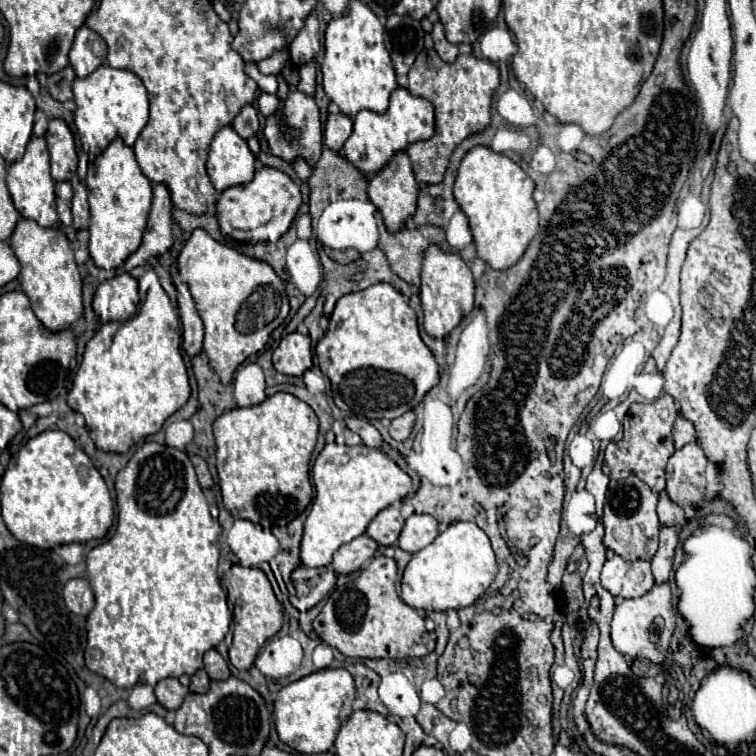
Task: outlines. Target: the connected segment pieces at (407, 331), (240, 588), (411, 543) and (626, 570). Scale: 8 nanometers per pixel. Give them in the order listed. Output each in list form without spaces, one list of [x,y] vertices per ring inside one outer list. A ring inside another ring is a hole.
[[[377,283],[363,291],[343,295],[335,305],[329,329],[317,343],[315,353],[321,371],[331,381],[335,405],[365,419],[395,419],[419,405],[425,393],[439,383],[439,367],[419,337],[417,315],[409,307],[407,297],[389,283]]]
[[[233,565],[227,581],[227,597],[233,603],[233,641],[228,651],[229,662],[238,670],[253,667],[253,661],[261,649],[261,645],[273,637],[283,625],[283,611],[275,593],[271,589],[269,579],[257,567],[241,567]]]
[[[413,513],[403,525],[403,531],[399,535],[399,547],[407,553],[421,551],[439,535],[437,527],[439,523],[435,517]]]
[[[611,555],[601,571],[601,585],[613,595],[623,599],[643,597],[653,585],[649,561],[623,561],[619,555]]]

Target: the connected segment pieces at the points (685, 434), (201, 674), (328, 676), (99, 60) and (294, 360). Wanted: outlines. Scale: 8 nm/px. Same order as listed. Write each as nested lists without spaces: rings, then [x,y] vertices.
[[[677,417],[675,427],[673,427],[673,441],[675,441],[675,449],[681,449],[687,443],[695,441],[695,427],[691,425],[691,421]]]
[[[199,669],[193,677],[191,677],[191,685],[189,685],[189,689],[193,691],[193,693],[207,693],[209,691],[209,677],[207,677],[207,673],[203,671],[203,669]]]
[[[321,669],[295,683],[285,685],[273,703],[275,729],[279,733],[279,739],[303,755],[329,751],[341,723],[353,713],[353,699],[355,683],[351,673],[345,669]]]
[[[81,27],[75,35],[73,47],[69,51],[69,63],[75,69],[77,77],[91,75],[107,59],[105,41],[91,29]]]
[[[289,333],[281,339],[279,347],[273,351],[273,367],[291,377],[301,377],[313,363],[311,363],[311,339],[309,335]]]

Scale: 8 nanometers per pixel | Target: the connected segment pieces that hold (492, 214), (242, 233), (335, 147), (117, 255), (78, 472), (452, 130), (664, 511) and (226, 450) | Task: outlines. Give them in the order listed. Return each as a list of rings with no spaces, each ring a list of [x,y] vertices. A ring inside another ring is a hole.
[[[479,145],[463,157],[453,195],[469,219],[477,257],[489,267],[497,271],[513,267],[535,237],[539,229],[539,213],[535,207],[533,189],[533,179],[515,161],[491,151],[489,147]]]
[[[263,167],[255,173],[253,181],[247,185],[237,185],[225,189],[217,201],[215,217],[219,221],[221,235],[225,239],[235,239],[241,243],[265,243],[265,241],[279,241],[281,235],[287,233],[291,221],[295,219],[301,205],[301,191],[299,187],[281,171]]]
[[[331,113],[327,117],[325,123],[325,131],[323,131],[323,143],[331,149],[331,151],[341,151],[347,137],[353,131],[353,121],[351,117],[343,115],[343,113]]]
[[[113,141],[89,165],[85,185],[89,191],[89,207],[91,207],[91,219],[89,219],[91,259],[99,269],[105,271],[119,269],[125,263],[125,259],[131,253],[135,253],[141,245],[153,197],[151,181],[147,181],[143,171],[139,169],[133,149],[127,149],[127,145],[119,145],[119,141]]]
[[[57,429],[29,439],[19,453],[11,457],[1,479],[1,513],[15,539],[39,549],[55,549],[67,543],[103,539],[113,525],[113,501],[101,473],[91,465],[91,459],[79,447],[75,447],[73,439]]]
[[[425,49],[415,59],[409,71],[409,93],[427,99],[435,107],[435,135],[427,141],[417,141],[407,147],[407,155],[413,163],[413,173],[419,185],[431,185],[443,181],[447,163],[455,147],[469,135],[483,133],[491,123],[491,101],[499,87],[499,69],[489,59],[477,59],[473,55],[459,55],[455,63],[447,65],[433,49]]]
[[[665,491],[659,495],[659,505],[657,505],[657,513],[659,513],[659,521],[663,527],[675,527],[681,529],[687,519],[681,507],[677,507],[675,503],[671,503],[671,499],[665,495]]]
[[[275,393],[259,405],[243,409],[237,407],[219,415],[213,423],[213,435],[217,443],[218,484],[225,509],[235,519],[249,519],[255,525],[259,523],[263,529],[275,527],[275,515],[277,527],[289,525],[295,517],[299,517],[313,499],[313,485],[309,481],[309,459],[317,443],[317,433],[319,423],[313,409],[289,393]]]

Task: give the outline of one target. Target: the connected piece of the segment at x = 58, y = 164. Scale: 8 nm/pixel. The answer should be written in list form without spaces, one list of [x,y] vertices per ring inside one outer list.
[[[51,119],[45,141],[51,155],[51,177],[55,181],[71,181],[77,173],[77,153],[67,123],[63,119]]]

